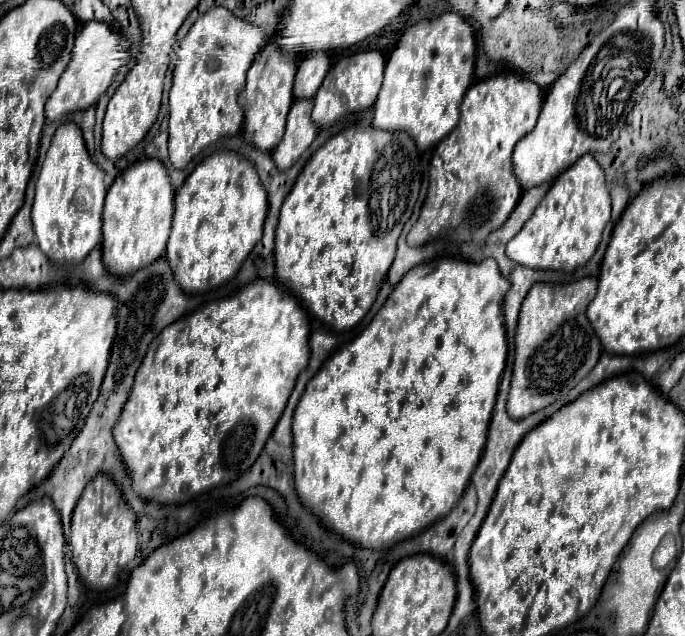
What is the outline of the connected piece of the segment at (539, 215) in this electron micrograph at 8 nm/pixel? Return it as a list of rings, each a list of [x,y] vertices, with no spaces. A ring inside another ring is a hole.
[[[582,155],[568,171],[562,171],[544,195],[528,223],[506,245],[506,257],[530,269],[574,271],[584,265],[600,245],[602,231],[610,221],[610,193],[600,163]]]

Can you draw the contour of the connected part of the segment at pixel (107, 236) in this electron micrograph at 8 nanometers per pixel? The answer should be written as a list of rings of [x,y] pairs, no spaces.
[[[144,159],[122,171],[108,189],[104,205],[102,259],[106,269],[116,277],[126,277],[164,255],[172,213],[174,187],[160,159]]]

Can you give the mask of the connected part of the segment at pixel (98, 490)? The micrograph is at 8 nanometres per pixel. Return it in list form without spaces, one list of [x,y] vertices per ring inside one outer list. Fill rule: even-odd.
[[[96,475],[78,499],[72,515],[72,531],[68,543],[80,579],[88,587],[114,585],[118,581],[118,573],[136,557],[136,515],[124,501],[122,489],[108,475]]]

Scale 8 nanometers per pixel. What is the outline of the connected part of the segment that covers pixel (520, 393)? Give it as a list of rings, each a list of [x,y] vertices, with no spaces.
[[[588,275],[584,279],[578,279],[578,281],[566,283],[566,285],[564,283],[558,283],[558,285],[538,283],[532,287],[532,291],[528,291],[528,295],[524,299],[524,307],[520,311],[520,323],[518,323],[518,331],[516,331],[516,361],[514,361],[510,395],[508,395],[508,403],[506,403],[508,415],[512,419],[524,419],[524,417],[548,407],[550,403],[554,403],[556,399],[566,395],[572,387],[576,387],[598,363],[602,347],[586,317],[586,307],[594,299],[596,287],[598,287],[598,279]]]

